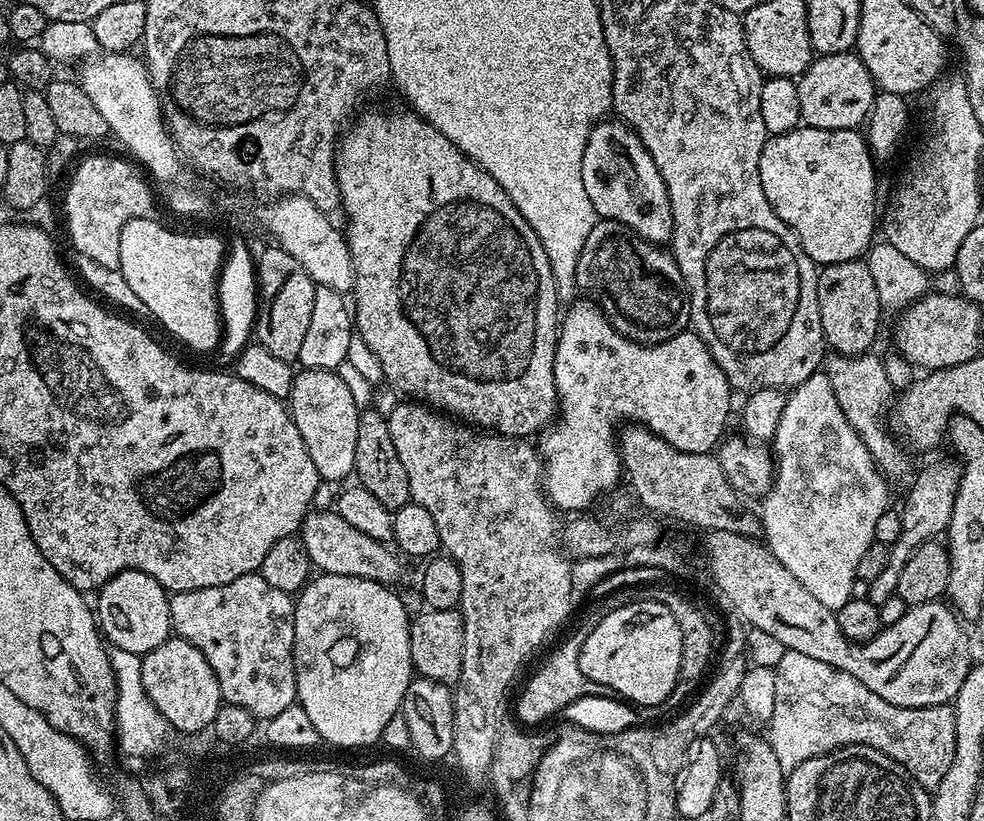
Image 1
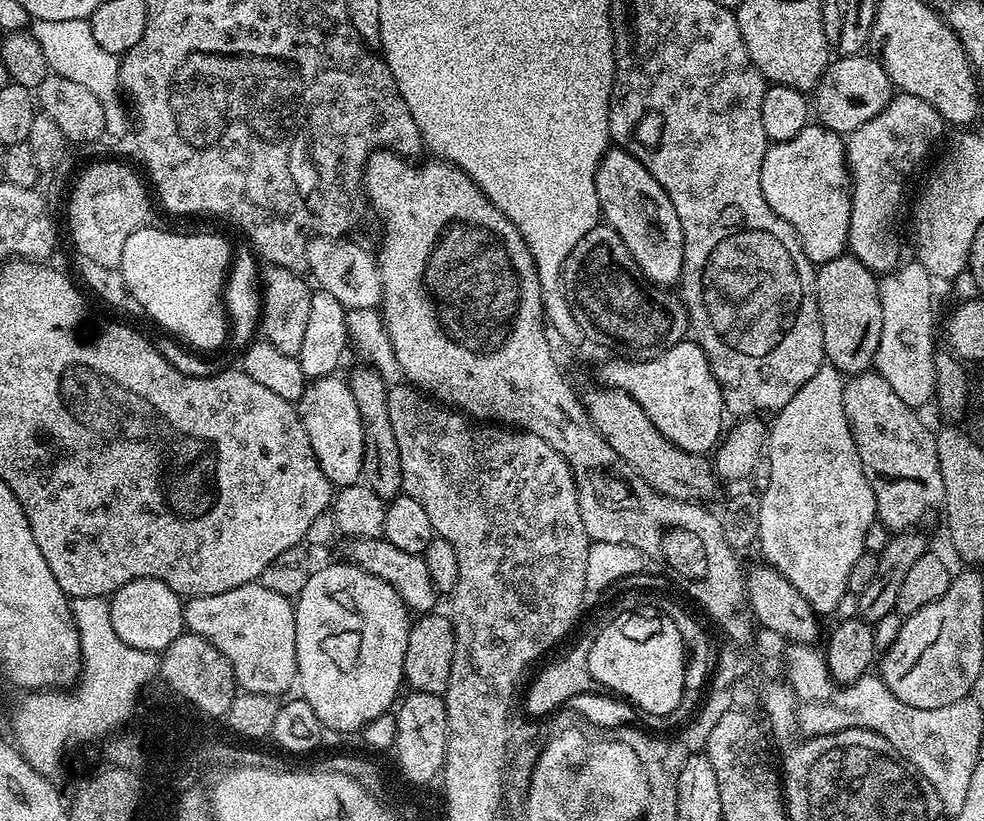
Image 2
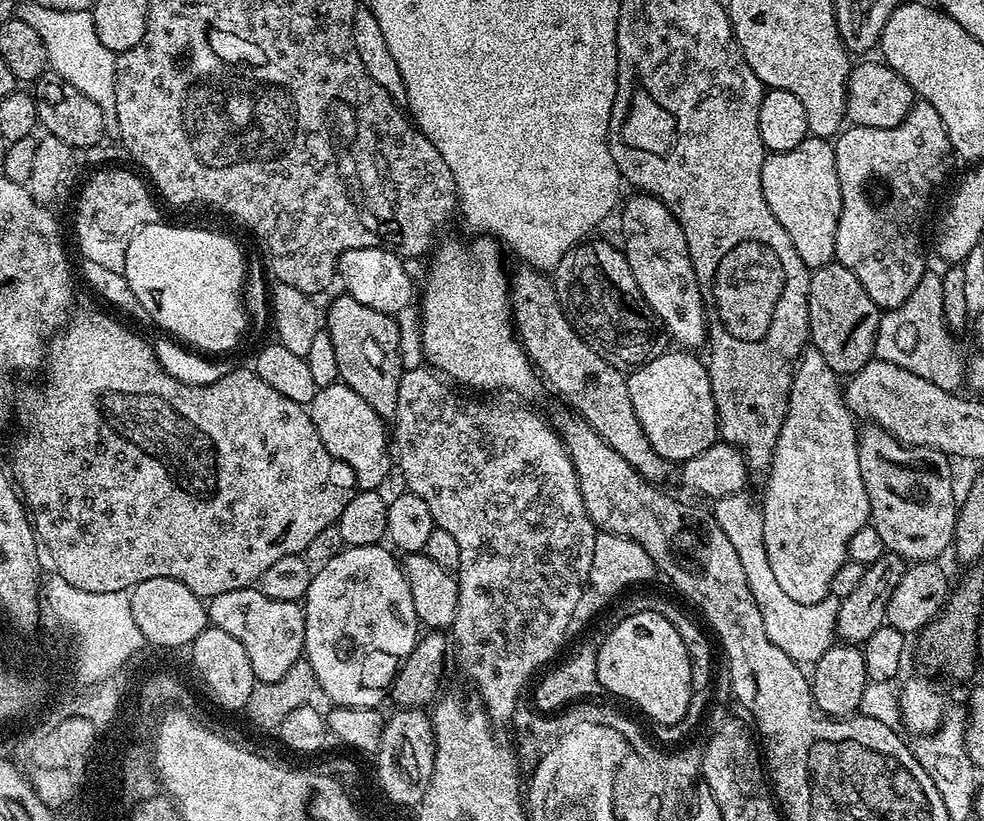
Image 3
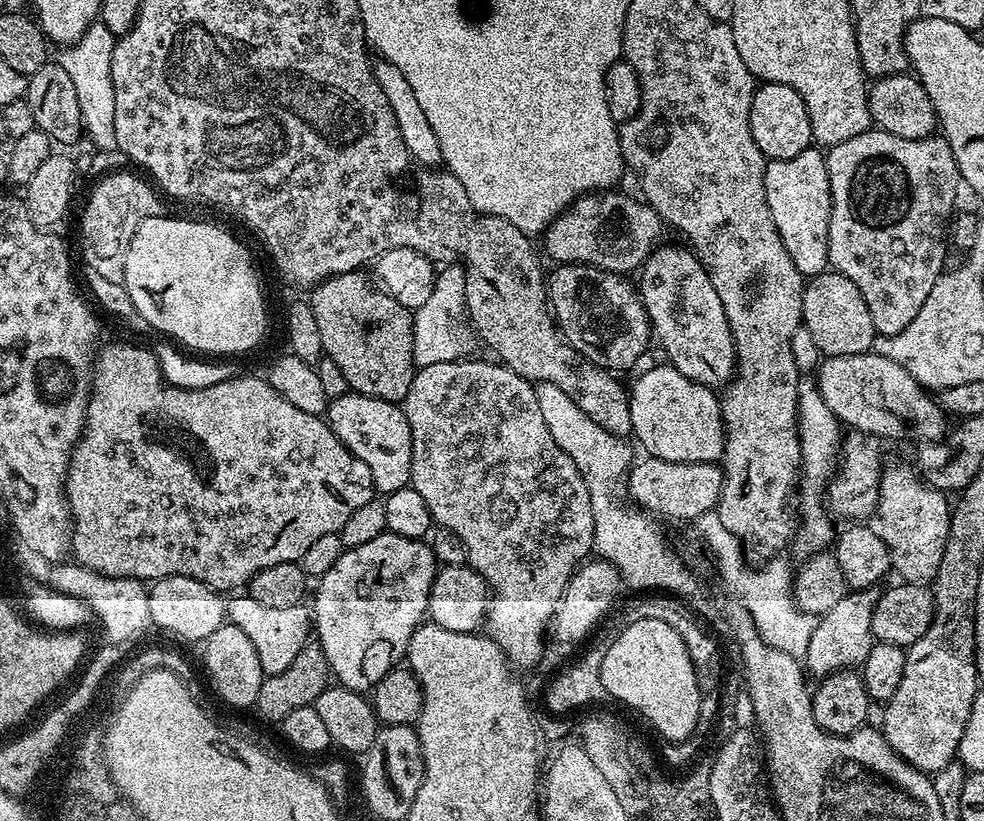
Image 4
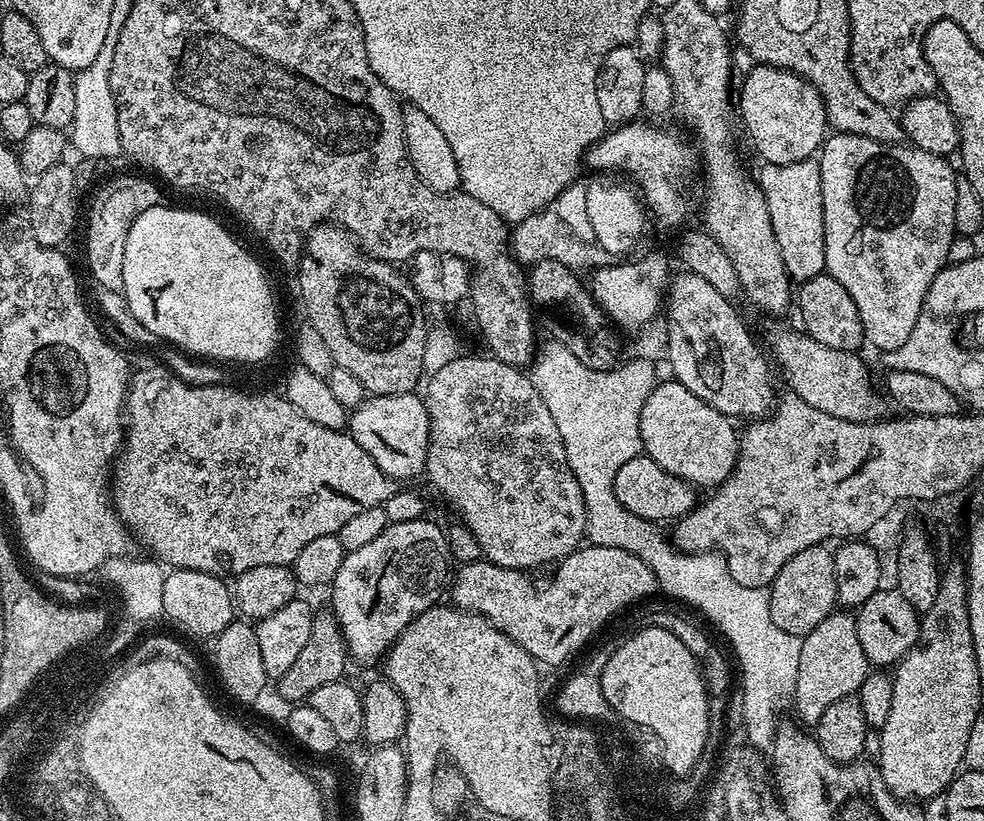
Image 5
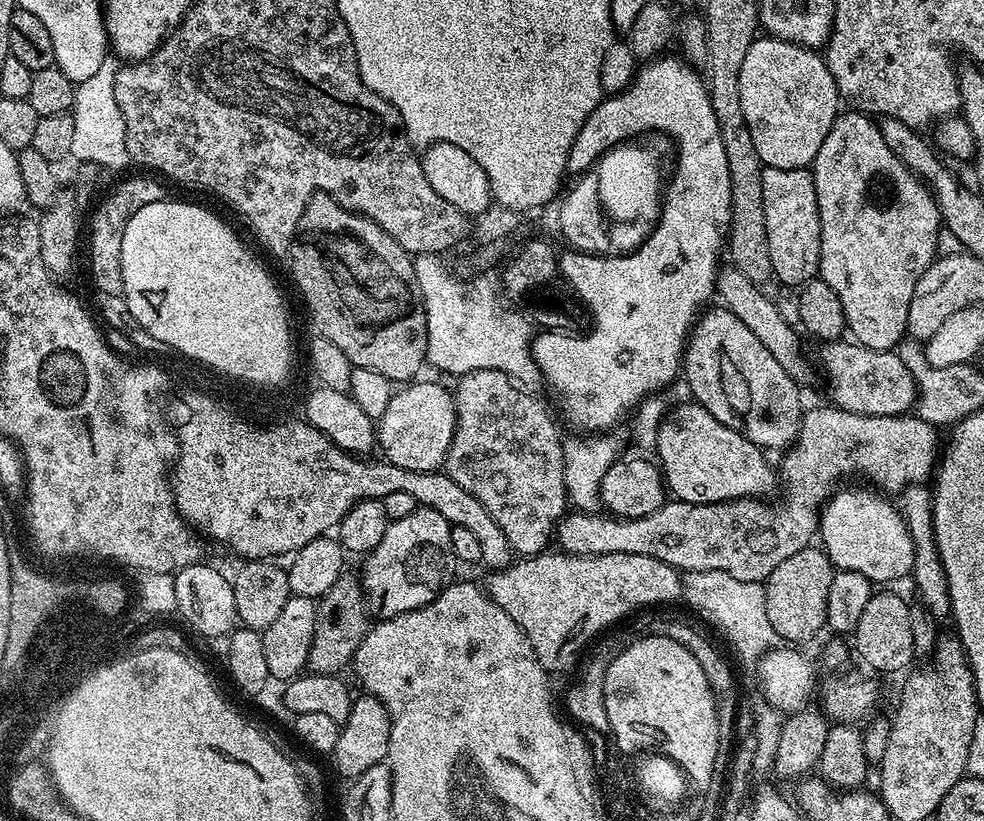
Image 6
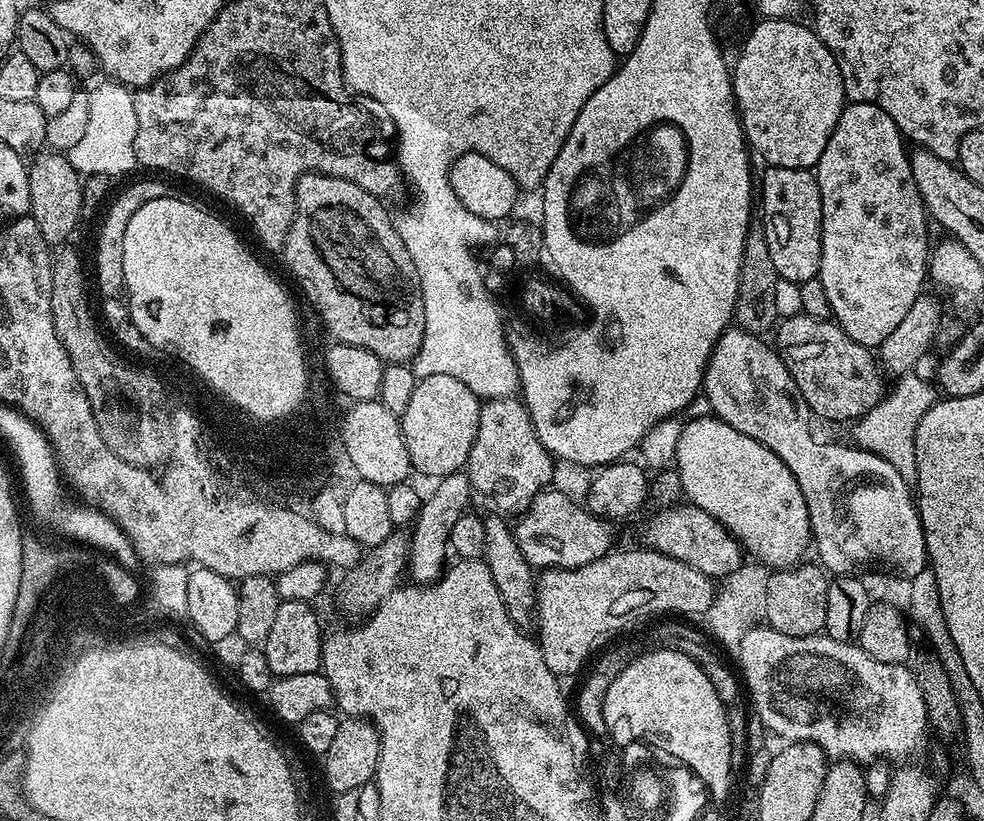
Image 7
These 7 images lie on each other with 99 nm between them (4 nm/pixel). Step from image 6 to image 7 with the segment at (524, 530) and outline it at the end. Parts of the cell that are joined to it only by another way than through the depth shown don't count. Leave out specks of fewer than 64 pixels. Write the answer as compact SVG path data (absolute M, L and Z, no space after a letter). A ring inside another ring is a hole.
M506 394L502 398L484 400L480 406L478 430L474 446L470 446L466 475L477 493L485 492L496 499L505 513L519 513L552 480L554 458L542 446L532 425L523 399Z

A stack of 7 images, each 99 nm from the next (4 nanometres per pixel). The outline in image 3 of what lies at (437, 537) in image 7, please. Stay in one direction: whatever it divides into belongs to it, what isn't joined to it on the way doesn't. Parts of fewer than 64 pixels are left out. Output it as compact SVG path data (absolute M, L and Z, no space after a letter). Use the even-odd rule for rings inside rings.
M383 543L371 544L370 546L358 546L357 548L349 548L345 547L343 551L337 553L336 556L330 558L324 564L319 565L312 573L312 581L310 582L310 586L308 587L308 592L304 595L302 601L302 607L304 610L304 655L303 659L306 659L310 662L310 666L314 666L314 678L316 679L317 689L322 693L324 692L324 696L331 702L333 705L339 706L341 708L374 708L377 707L381 702L380 699L385 699L386 693L391 689L392 681L396 679L397 672L400 671L401 664L404 663L404 659L410 654L410 650L414 650L414 646L416 645L416 641L420 639L422 635L422 625L420 620L416 616L416 607L414 606L414 594L410 594L410 582L406 578L406 574L404 573L404 569L402 567L401 561L399 559L395 560L393 549L391 547L385 546Z

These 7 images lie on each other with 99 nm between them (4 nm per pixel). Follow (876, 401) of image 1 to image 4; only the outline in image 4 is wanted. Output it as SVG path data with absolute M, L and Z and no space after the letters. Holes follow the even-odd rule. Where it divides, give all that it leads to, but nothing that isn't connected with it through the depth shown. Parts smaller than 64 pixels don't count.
M911 463L892 464L880 474L880 493L875 515L880 516L878 531L882 542L890 550L892 572L901 581L910 584L931 585L942 562L942 550L946 550L946 538L950 530L950 500L938 488L927 484Z

